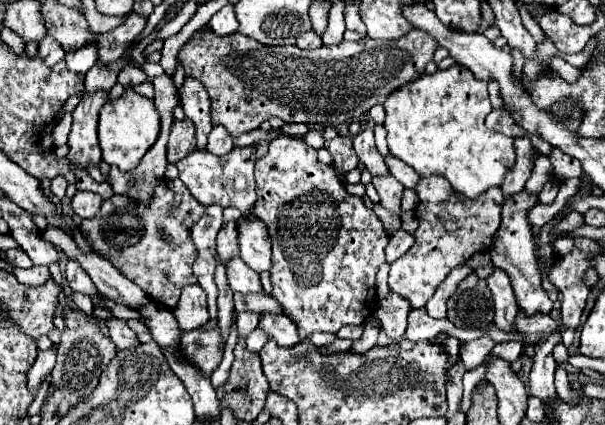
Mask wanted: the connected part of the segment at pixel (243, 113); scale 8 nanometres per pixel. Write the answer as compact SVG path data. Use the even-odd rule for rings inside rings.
M201 27L191 39L177 51L177 61L185 69L187 79L197 79L211 97L211 121L221 123L233 137L257 129L263 121L279 117L285 123L311 123L311 125L335 125L351 123L365 115L373 105L383 105L385 99L425 73L425 65L433 59L437 41L427 33L411 29L407 35L395 41L341 41L337 45L321 45L313 51L299 49L297 45L265 47L243 33L217 35L213 29Z

